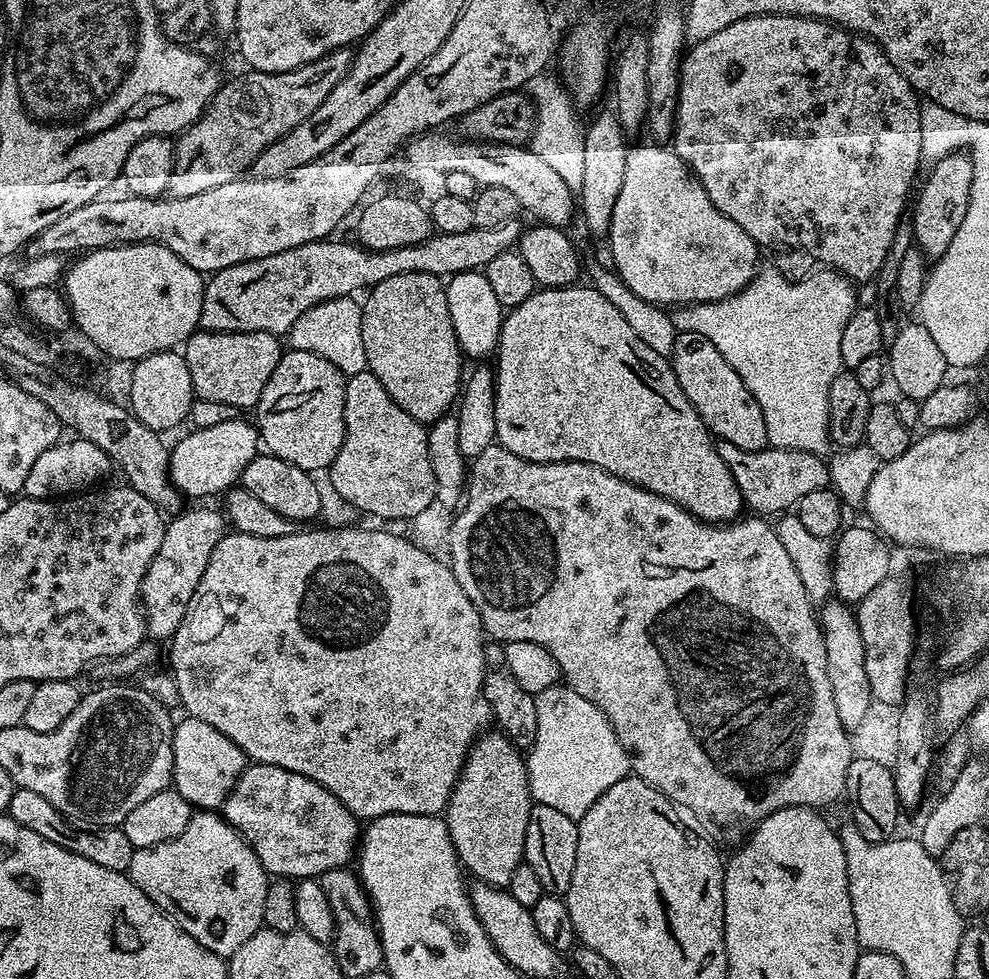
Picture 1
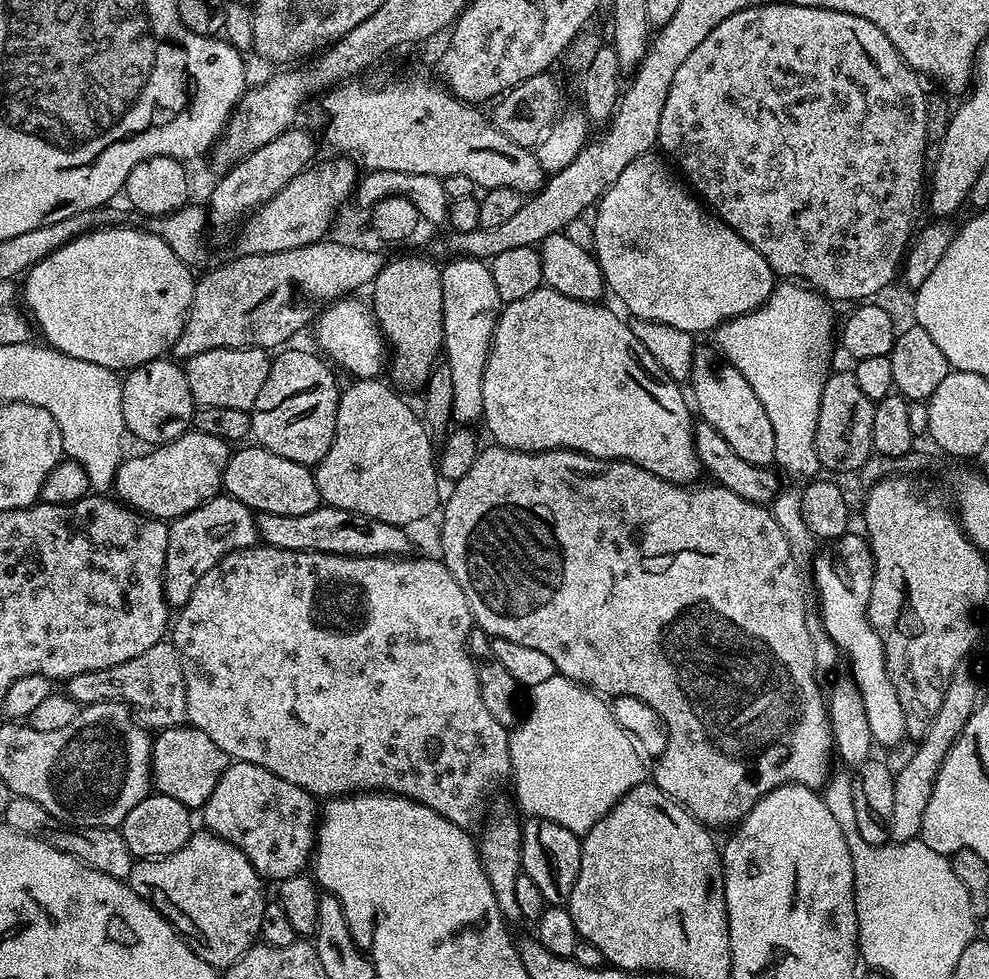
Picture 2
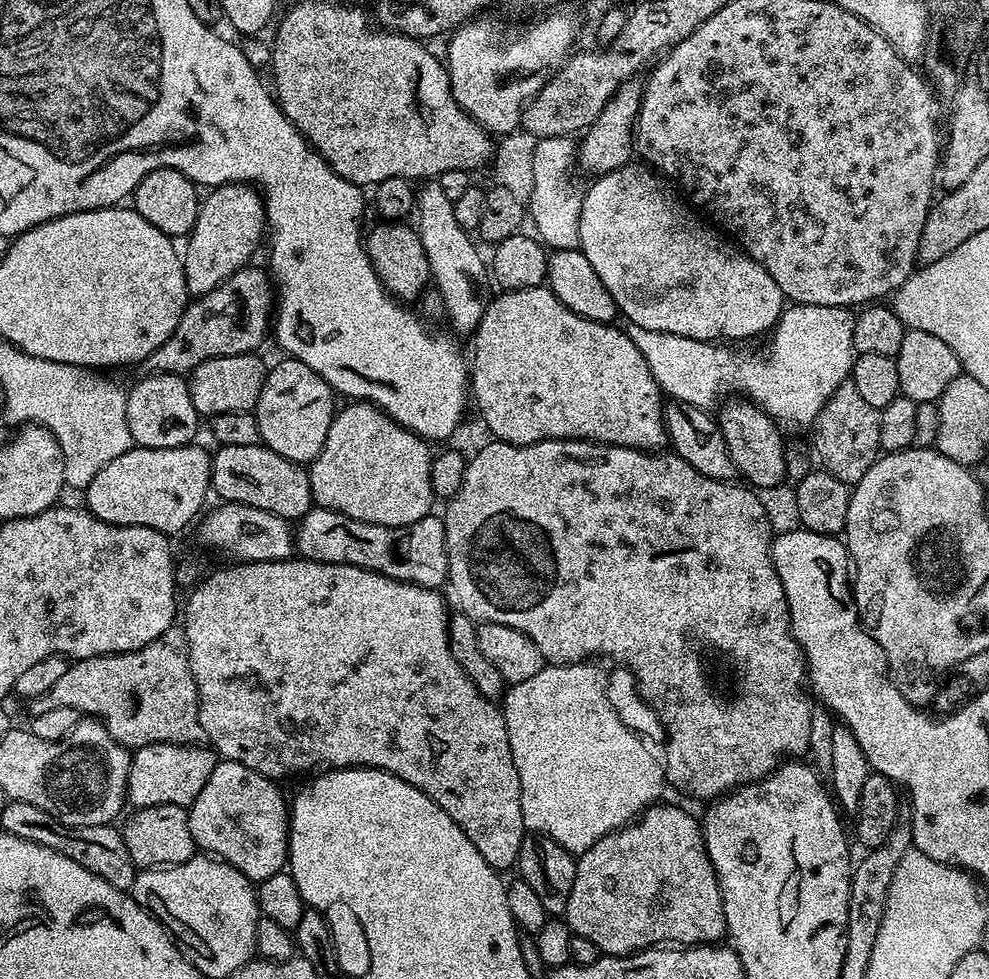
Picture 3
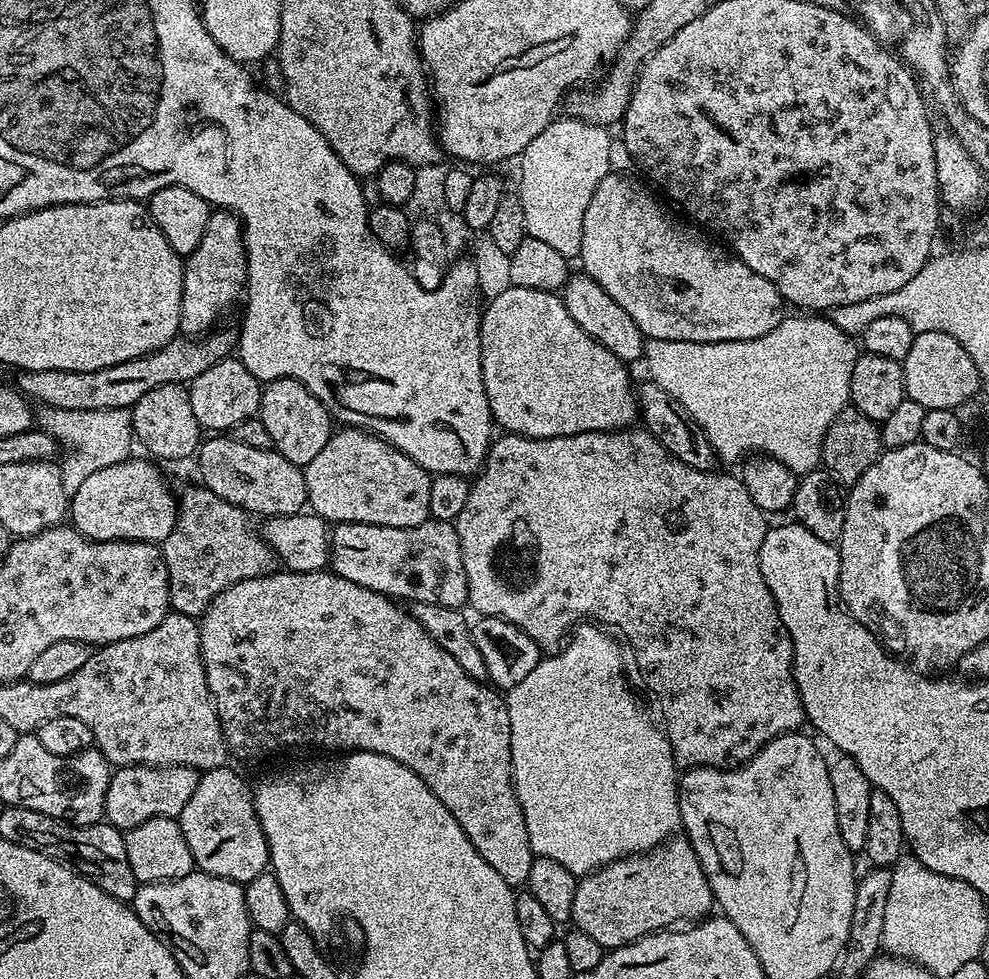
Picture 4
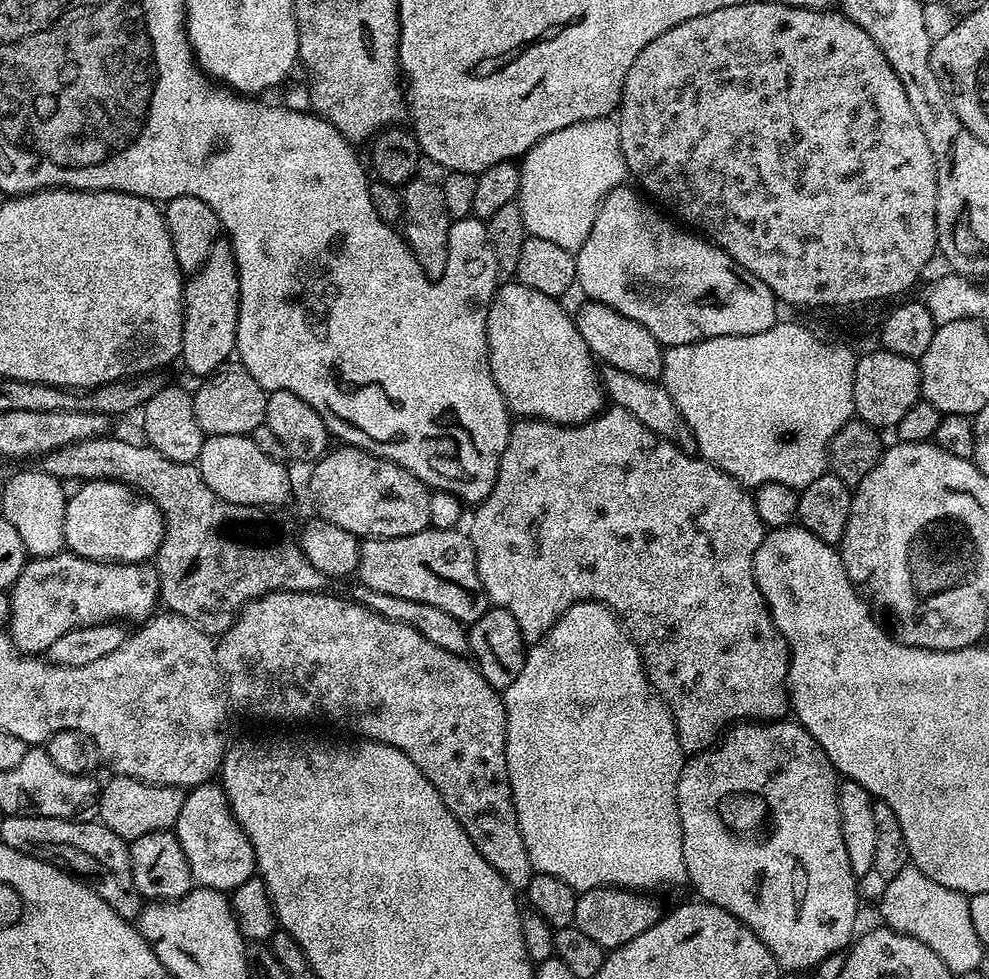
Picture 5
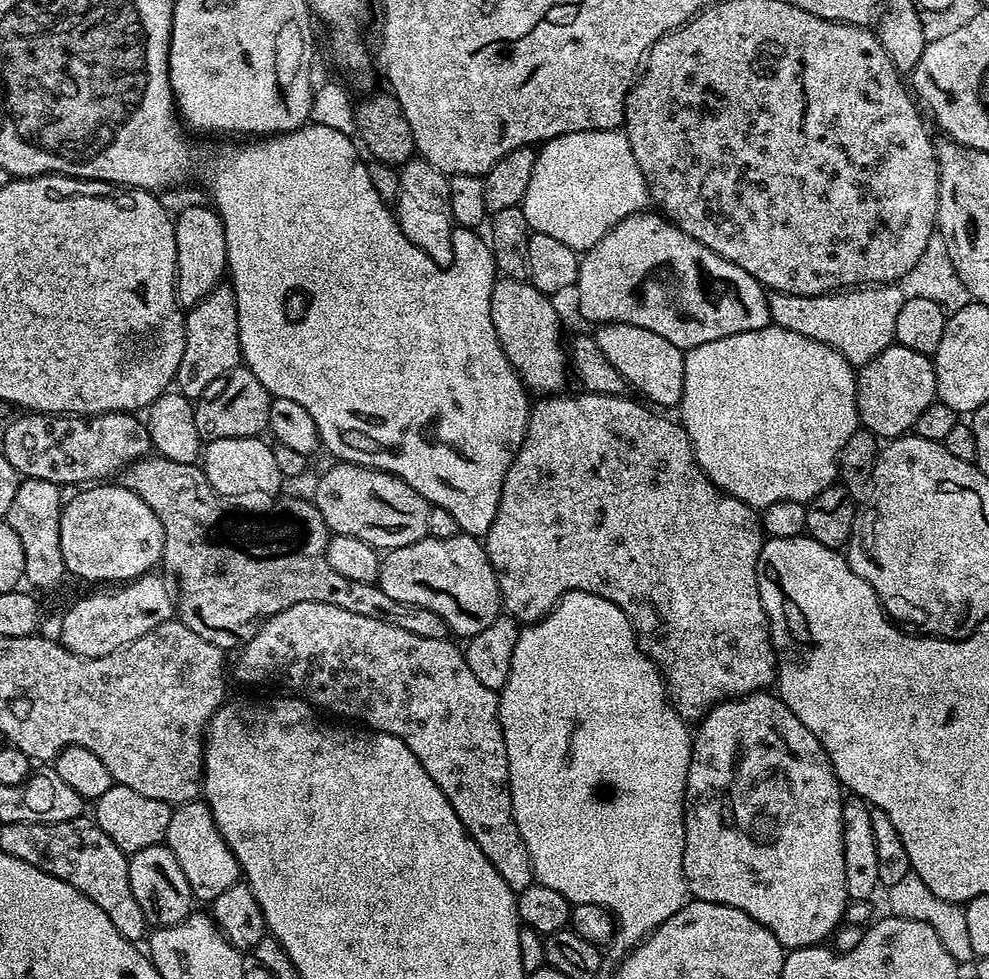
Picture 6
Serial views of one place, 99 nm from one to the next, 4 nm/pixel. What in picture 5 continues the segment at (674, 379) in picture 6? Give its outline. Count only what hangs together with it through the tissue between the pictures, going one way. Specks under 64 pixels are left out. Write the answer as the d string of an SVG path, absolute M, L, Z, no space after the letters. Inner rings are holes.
M588 300L580 309L575 309L574 319L578 334L582 334L586 346L597 361L647 380L656 380L663 373L664 348L654 338L654 334L646 330L646 326L626 318L626 314L618 314L618 310L597 300Z

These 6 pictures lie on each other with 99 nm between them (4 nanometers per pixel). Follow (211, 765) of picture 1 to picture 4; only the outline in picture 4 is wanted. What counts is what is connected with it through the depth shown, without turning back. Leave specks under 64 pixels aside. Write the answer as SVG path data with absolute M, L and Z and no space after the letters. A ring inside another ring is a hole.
M125 764L117 767L106 792L104 820L113 828L127 830L134 826L142 826L142 822L155 816L178 818L186 802L190 802L190 797L194 795L200 777L201 773L196 769L186 766L151 768L149 764Z

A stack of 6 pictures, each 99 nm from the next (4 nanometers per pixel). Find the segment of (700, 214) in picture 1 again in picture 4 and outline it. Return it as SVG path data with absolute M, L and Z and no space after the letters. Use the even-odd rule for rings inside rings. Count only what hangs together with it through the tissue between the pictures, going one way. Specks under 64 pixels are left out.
M609 174L598 182L598 190L594 190L590 206L586 206L582 226L582 250L578 260L584 263L586 275L594 278L594 282L598 282L598 286L602 286L602 290L634 318L648 340L726 342L753 340L762 338L762 334L770 334L770 330L786 316L786 301L780 291L766 282L762 274L754 274L754 270L727 247L709 239L695 223L679 220L674 213L667 212L652 197L653 189L640 180Z

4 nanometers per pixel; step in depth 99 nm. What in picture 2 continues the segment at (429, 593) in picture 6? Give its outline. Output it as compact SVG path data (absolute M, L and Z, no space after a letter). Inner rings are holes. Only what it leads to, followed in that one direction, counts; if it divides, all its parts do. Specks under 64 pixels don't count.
M321 506L310 510L310 514L270 514L261 512L256 516L256 531L259 539L267 547L299 552L325 552L339 556L404 556L412 548L403 527L390 522L378 522L378 518L366 518L357 512L347 512L341 508Z

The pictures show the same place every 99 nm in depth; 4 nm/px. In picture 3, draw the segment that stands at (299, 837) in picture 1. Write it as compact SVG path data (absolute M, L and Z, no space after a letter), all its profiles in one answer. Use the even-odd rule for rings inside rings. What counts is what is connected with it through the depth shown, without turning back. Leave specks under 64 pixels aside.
M217 759L206 786L188 808L190 834L197 849L224 860L253 882L285 871L290 804L276 784L273 777L258 774L242 762Z

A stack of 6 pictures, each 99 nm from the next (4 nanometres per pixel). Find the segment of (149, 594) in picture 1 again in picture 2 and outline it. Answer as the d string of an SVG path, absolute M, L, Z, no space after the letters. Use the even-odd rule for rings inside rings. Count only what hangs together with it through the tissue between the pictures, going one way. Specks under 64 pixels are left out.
M218 494L213 500L190 510L190 514L171 521L164 567L164 596L168 599L169 609L184 608L186 602L190 602L190 594L194 594L194 586L202 582L202 574L206 574L206 570L214 567L223 556L243 548L255 548L257 544L256 516L252 509L227 494Z

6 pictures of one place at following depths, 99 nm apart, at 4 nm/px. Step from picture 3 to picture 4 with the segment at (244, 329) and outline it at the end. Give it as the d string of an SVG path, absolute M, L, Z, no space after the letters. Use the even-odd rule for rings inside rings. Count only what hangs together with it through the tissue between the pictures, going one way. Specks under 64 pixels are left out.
M213 330L203 338L177 338L162 346L157 352L93 372L78 370L20 372L14 384L29 401L40 406L62 410L106 410L107 408L130 410L136 405L138 398L150 394L150 390L158 390L158 386L171 384L187 386L194 378L198 378L198 374L210 370L214 362L229 359L237 347L238 336L235 331L220 331Z

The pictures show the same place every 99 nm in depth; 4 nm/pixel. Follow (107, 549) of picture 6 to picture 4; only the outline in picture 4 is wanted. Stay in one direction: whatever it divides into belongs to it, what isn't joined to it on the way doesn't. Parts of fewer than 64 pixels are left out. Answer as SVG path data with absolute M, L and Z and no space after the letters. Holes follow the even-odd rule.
M129 458L90 474L70 498L70 524L91 540L145 540L159 545L174 530L178 500L151 459Z

